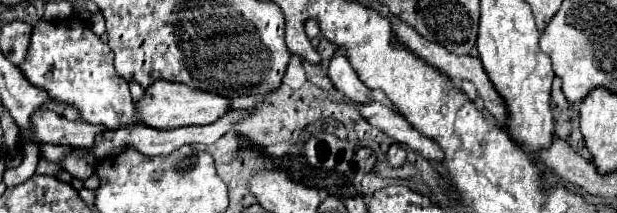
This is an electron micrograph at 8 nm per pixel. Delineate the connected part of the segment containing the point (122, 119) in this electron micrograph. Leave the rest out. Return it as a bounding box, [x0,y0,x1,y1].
[21,17,135,129]

